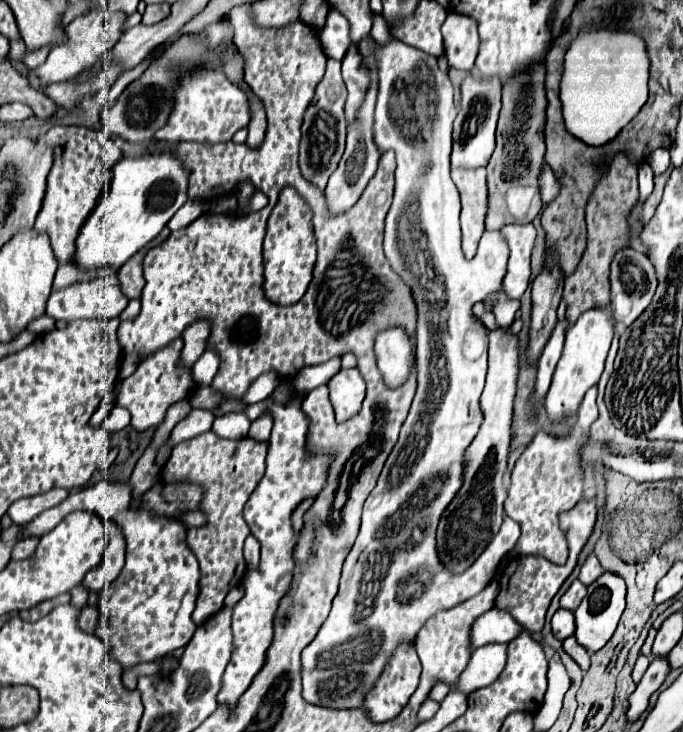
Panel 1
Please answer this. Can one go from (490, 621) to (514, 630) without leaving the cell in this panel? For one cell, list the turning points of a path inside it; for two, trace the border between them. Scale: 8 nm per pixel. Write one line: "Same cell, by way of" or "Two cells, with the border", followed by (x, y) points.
Same cell, by way of (502, 623)

